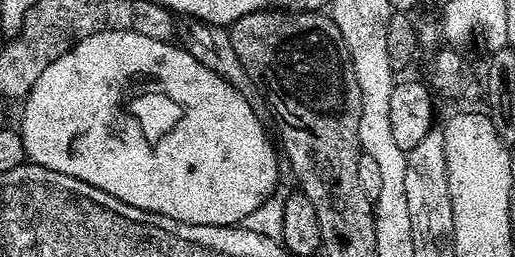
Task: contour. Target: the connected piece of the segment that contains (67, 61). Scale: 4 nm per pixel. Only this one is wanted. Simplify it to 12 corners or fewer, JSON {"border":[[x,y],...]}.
{"border":[[99,31],[35,79],[32,164],[240,226],[277,153],[180,44]]}

